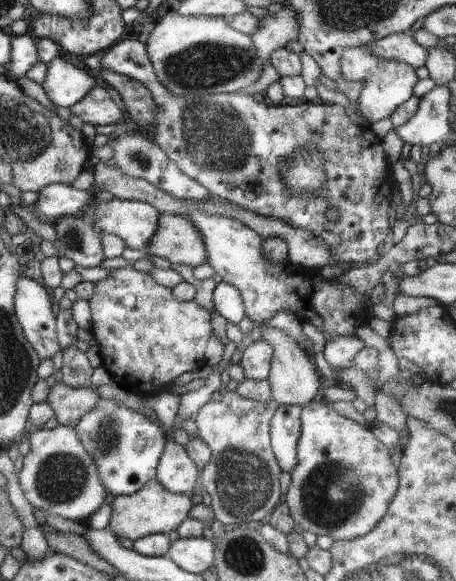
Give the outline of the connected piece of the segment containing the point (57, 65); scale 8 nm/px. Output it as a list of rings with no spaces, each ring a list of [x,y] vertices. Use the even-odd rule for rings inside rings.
[[[57,56],[46,64],[45,77],[40,85],[54,105],[67,108],[79,102],[95,81],[91,71],[79,69]]]

